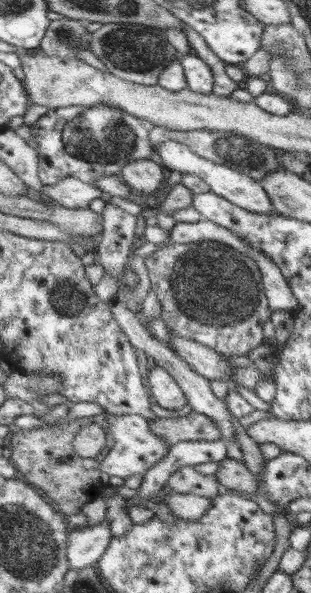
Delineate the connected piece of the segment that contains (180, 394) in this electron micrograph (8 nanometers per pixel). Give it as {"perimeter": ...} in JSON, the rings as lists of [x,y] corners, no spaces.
{"perimeter":[[[160,366],[150,371],[150,396],[154,396],[156,403],[164,409],[182,409],[187,404],[186,396],[174,378]]]}

